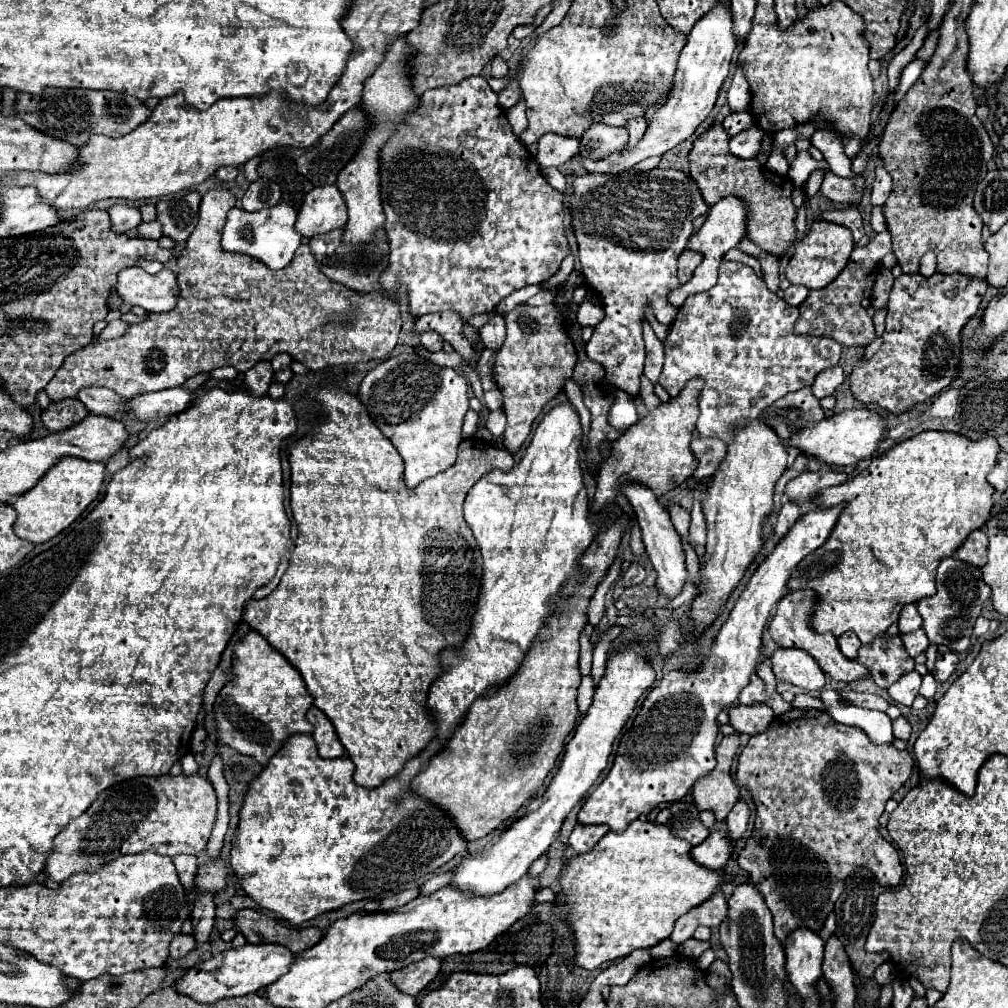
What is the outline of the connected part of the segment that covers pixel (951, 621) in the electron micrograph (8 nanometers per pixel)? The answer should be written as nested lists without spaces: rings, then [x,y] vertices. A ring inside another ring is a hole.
[[[955,557],[941,559],[937,567],[937,575],[935,575],[935,585],[937,585],[935,595],[923,597],[915,603],[923,619],[921,627],[925,629],[931,643],[945,645],[951,651],[967,651],[971,645],[975,619],[981,615],[981,607],[989,599],[991,589],[987,587],[987,583],[983,583],[979,567],[967,565]]]

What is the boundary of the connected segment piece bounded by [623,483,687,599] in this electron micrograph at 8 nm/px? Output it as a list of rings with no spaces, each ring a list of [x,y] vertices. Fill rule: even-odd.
[[[625,483],[623,485],[623,491],[629,499],[629,503],[633,505],[633,511],[635,511],[635,517],[639,521],[639,527],[641,527],[641,533],[643,533],[643,543],[645,543],[645,549],[647,549],[647,555],[657,571],[657,589],[667,595],[669,599],[673,599],[675,595],[679,595],[681,587],[685,585],[685,579],[687,579],[687,569],[685,569],[685,555],[683,555],[683,549],[681,549],[681,543],[679,543],[679,533],[675,531],[671,519],[669,519],[669,513],[659,505],[657,497],[643,485],[635,485],[635,483]]]

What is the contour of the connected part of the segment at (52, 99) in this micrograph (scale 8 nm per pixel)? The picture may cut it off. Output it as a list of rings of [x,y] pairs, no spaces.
[[[47,87],[39,95],[17,93],[15,107],[17,107],[17,115],[27,125],[49,137],[63,139],[71,145],[87,145],[87,141],[93,135],[107,135],[107,137],[127,135],[151,117],[151,109],[147,109],[143,101],[131,95],[81,88]]]

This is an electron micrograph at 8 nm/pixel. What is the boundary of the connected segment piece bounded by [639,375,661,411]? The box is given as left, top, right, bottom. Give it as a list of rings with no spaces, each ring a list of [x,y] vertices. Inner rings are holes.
[[[643,375],[643,379],[641,379],[641,399],[643,399],[643,403],[645,403],[645,407],[651,411],[651,409],[655,409],[655,407],[659,407],[659,397],[655,395],[655,391],[653,391],[653,383]]]

